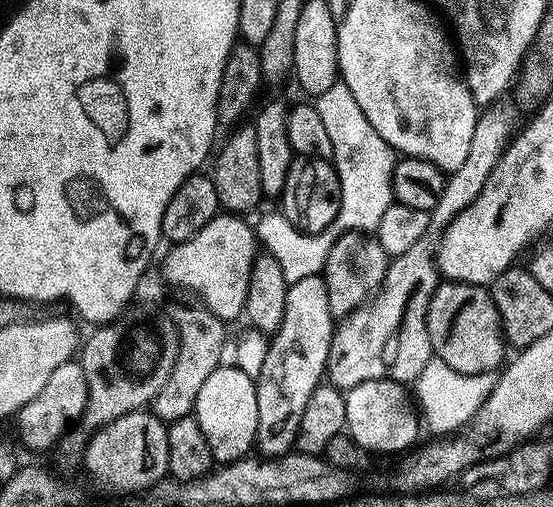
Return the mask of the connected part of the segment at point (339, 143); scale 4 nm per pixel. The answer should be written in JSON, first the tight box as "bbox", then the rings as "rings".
{"bbox":[254,81,397,285],"rings":[[[338,81],[325,93],[321,93],[314,100],[314,105],[333,145],[330,162],[341,185],[341,205],[337,209],[337,217],[333,217],[333,221],[329,221],[321,233],[312,235],[290,226],[287,218],[278,210],[261,216],[259,223],[254,224],[258,242],[266,254],[277,257],[277,265],[281,265],[281,273],[285,273],[288,285],[320,274],[325,265],[325,257],[329,257],[329,249],[333,249],[333,245],[345,233],[378,232],[381,217],[385,217],[385,209],[389,209],[393,202],[391,186],[397,153],[387,144],[385,137],[381,137],[381,133],[369,125],[369,117],[361,113],[361,105],[357,105],[353,93],[349,93],[349,85]]]}

